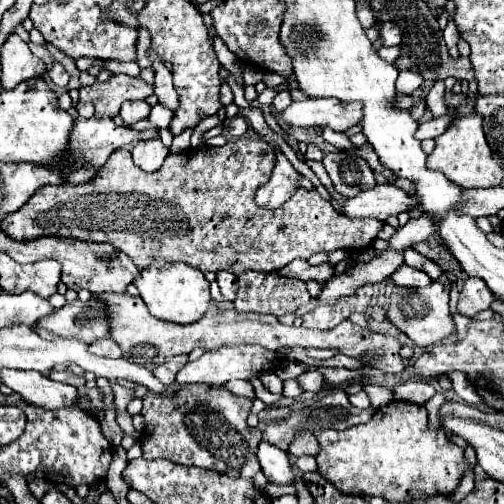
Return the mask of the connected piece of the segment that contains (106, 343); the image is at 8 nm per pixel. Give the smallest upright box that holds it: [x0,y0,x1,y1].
[90,338,122,358]

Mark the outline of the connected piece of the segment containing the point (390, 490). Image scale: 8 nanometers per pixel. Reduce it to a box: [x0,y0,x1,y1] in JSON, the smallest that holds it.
[314,400,466,502]

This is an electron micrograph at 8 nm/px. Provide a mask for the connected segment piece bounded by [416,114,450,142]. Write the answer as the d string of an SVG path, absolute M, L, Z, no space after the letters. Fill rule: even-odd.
M446 114L446 116L440 116L440 118L432 118L432 120L428 120L428 122L422 122L420 126L418 126L418 130L416 130L416 140L426 140L426 138L436 138L436 136L440 136L442 132L444 132L444 128L446 128L446 124L450 122L450 114Z

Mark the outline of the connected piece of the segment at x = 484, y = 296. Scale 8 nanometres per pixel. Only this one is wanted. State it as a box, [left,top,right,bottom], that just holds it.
[458,278,494,318]

